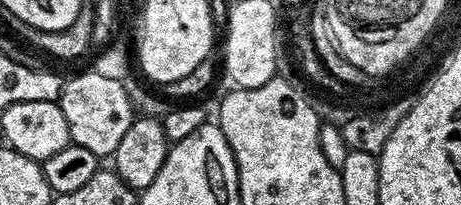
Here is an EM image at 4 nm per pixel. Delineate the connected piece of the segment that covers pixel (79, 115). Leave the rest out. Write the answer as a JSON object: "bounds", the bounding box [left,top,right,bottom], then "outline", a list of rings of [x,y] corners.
{"bounds":[57,70,137,158],"outline":[[[91,70],[68,79],[57,102],[61,106],[61,114],[65,114],[65,122],[69,122],[71,143],[93,150],[93,154],[100,158],[114,157],[121,138],[125,138],[125,130],[129,130],[131,121],[137,116],[123,81],[105,78]]]}

